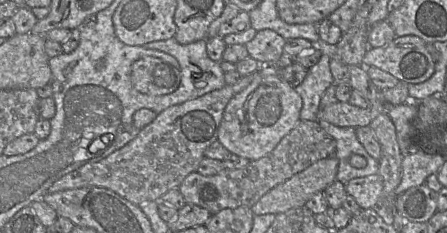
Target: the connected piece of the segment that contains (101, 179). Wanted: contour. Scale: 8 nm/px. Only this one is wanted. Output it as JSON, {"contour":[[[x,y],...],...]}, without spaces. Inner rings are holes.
{"contour":[[[254,73],[240,77],[234,85],[225,85],[201,97],[173,105],[161,113],[128,144],[109,156],[84,164],[55,181],[48,193],[96,186],[107,188],[124,199],[140,205],[144,201],[160,201],[172,189],[197,170],[205,150],[218,140],[218,130],[228,102],[254,79]]]}

